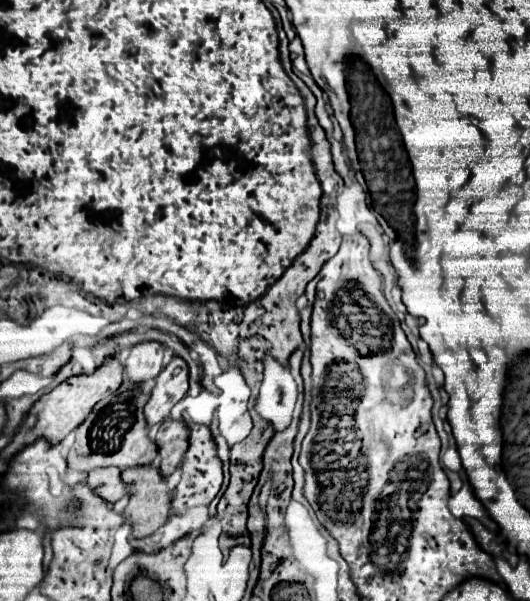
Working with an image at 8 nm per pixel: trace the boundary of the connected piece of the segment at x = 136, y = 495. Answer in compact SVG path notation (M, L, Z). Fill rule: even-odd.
M156 467L124 469L120 477L128 487L128 505L124 509L124 519L134 527L132 535L136 539L142 539L156 533L168 521L170 511L170 493L166 489L166 479L160 479L160 471L156 471Z

